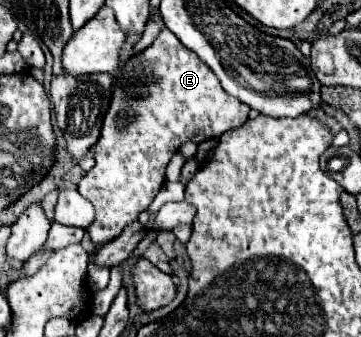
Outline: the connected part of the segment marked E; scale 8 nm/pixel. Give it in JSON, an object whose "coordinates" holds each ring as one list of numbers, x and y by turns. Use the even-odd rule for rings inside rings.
{"coordinates":[[165,28,147,50,131,56,121,64,119,70,121,76,115,84,111,108,103,120,101,138,93,146,97,164,79,182,79,192,95,206,97,212,95,222,89,226,89,236,97,246,105,246,107,242,117,238,123,228,153,202,165,182,165,168,183,142,191,140,195,144,201,144,209,138,219,138,223,132,239,128,247,120,251,110,243,102,237,102,237,98,225,94,213,70,209,70,209,66,205,66,197,58,197,54,185,50,185,46,177,42,177,36]]}

